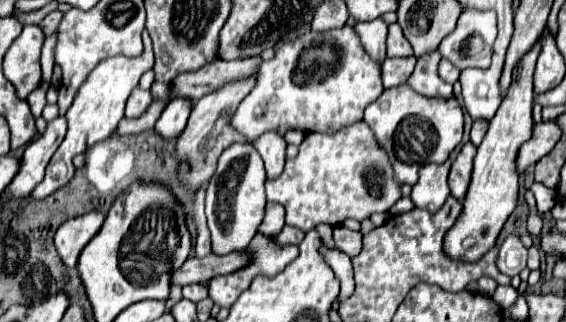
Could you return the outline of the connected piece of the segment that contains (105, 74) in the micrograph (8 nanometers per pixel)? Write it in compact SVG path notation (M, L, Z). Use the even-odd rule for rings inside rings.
M143 31L143 53L139 57L109 57L103 59L85 79L85 83L81 85L81 89L75 95L75 101L71 105L71 109L67 111L67 137L63 139L63 143L59 145L59 149L55 151L55 155L51 157L47 171L45 171L45 179L37 185L37 189L33 191L35 199L45 199L47 195L51 195L53 191L61 189L65 183L69 183L69 179L75 173L75 167L71 163L71 159L77 153L87 151L87 147L95 145L97 141L109 139L115 133L117 123L123 119L125 113L125 101L131 95L131 91L139 85L139 77L153 69L153 49L151 49L151 37L147 31Z

